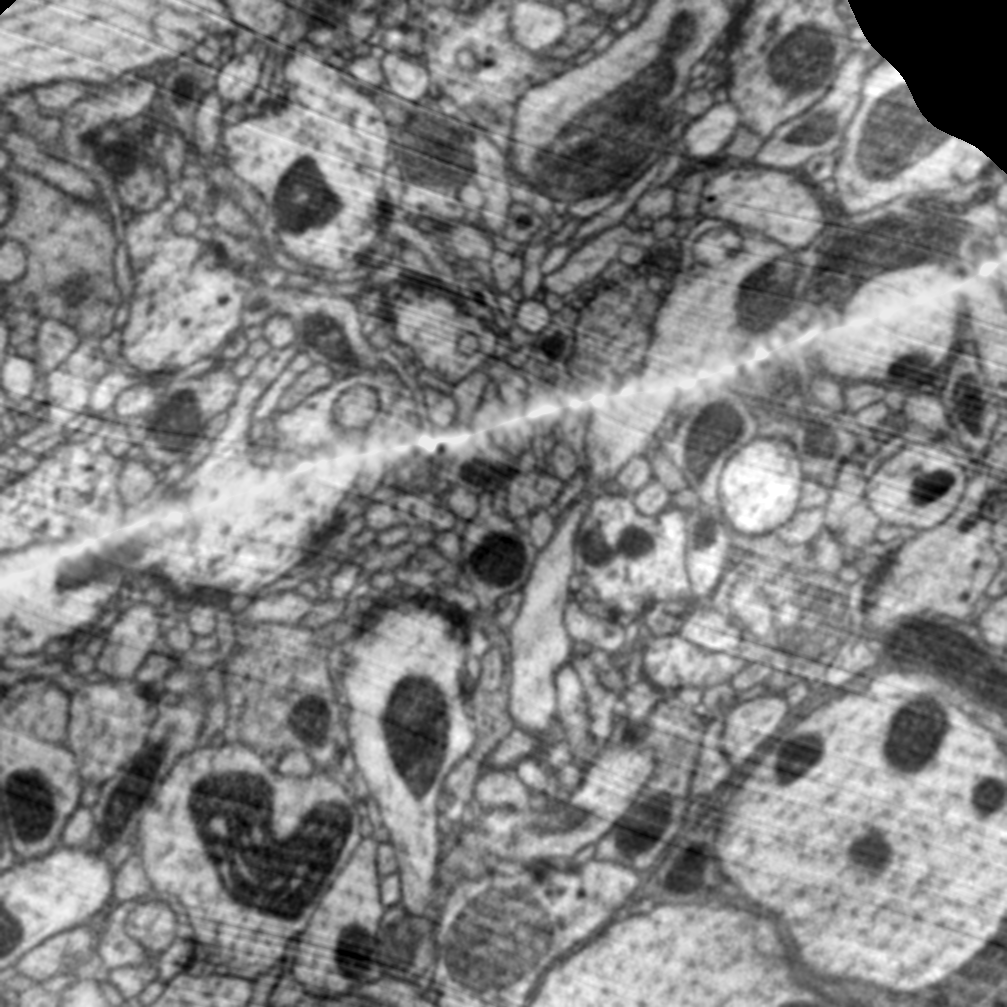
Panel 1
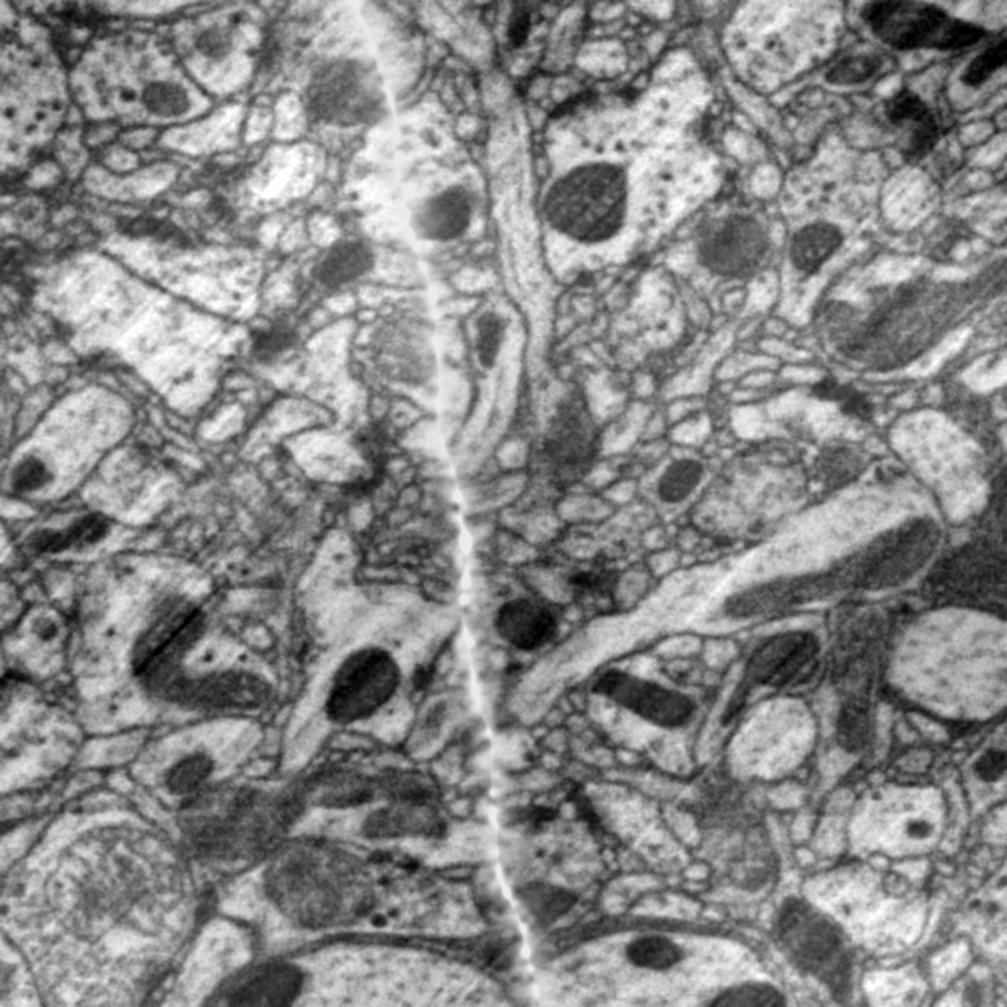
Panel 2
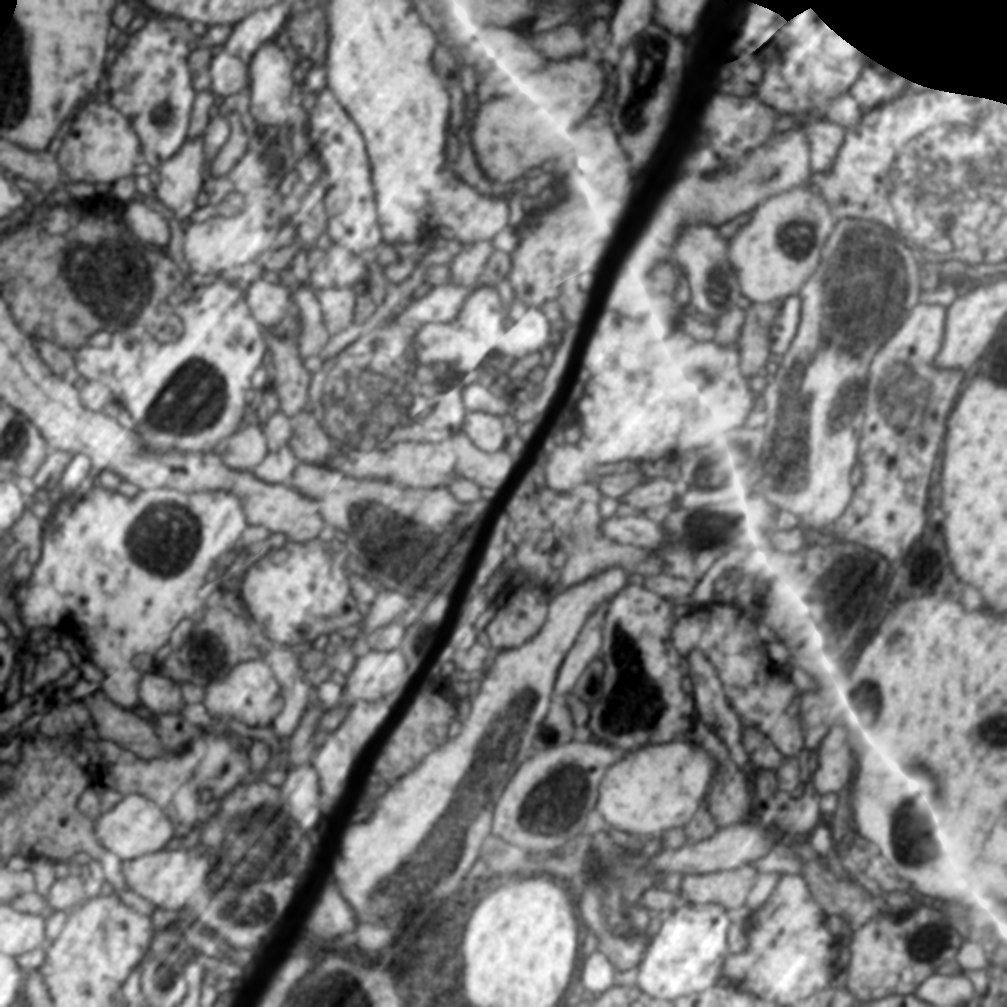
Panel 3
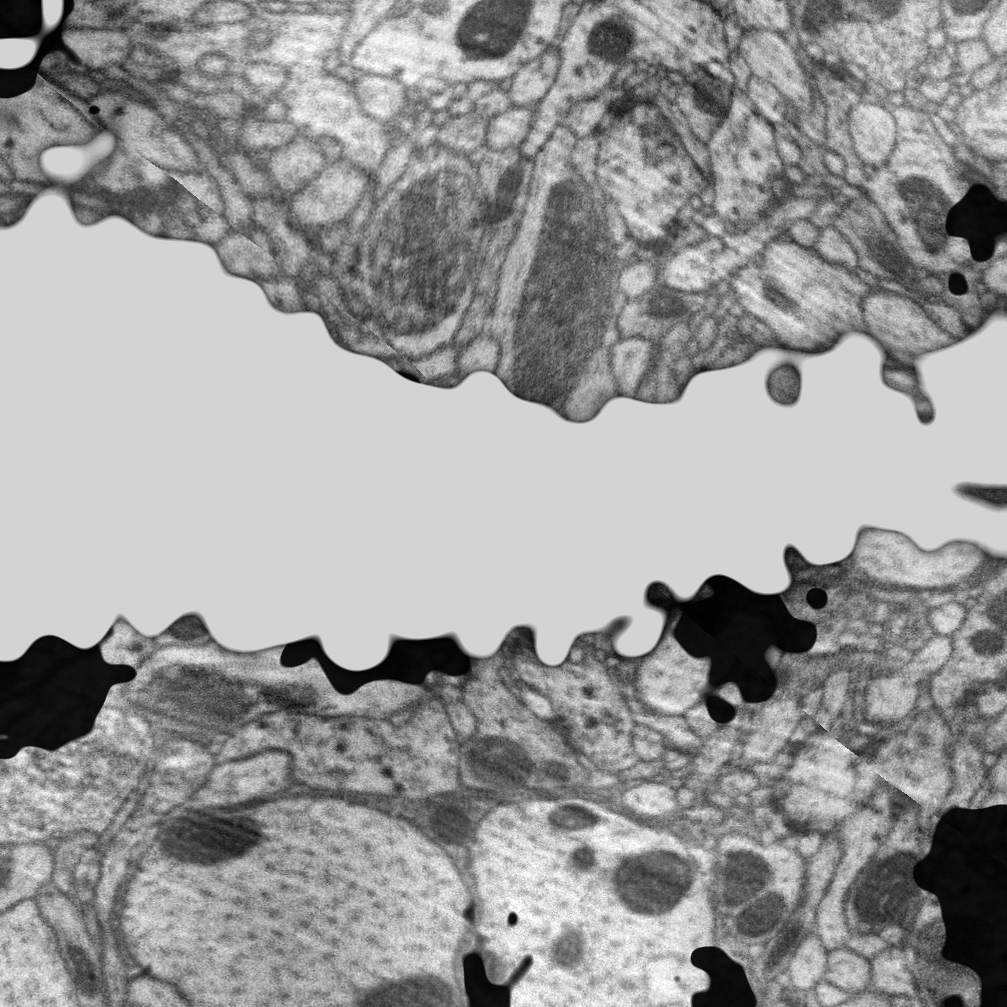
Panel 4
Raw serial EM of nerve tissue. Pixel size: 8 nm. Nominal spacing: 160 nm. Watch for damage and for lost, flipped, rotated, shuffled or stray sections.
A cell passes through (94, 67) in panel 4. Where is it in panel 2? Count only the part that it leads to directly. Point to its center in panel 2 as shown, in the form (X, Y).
(139, 187)

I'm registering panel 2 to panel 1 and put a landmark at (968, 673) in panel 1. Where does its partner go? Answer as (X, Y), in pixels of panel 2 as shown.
(845, 999)

